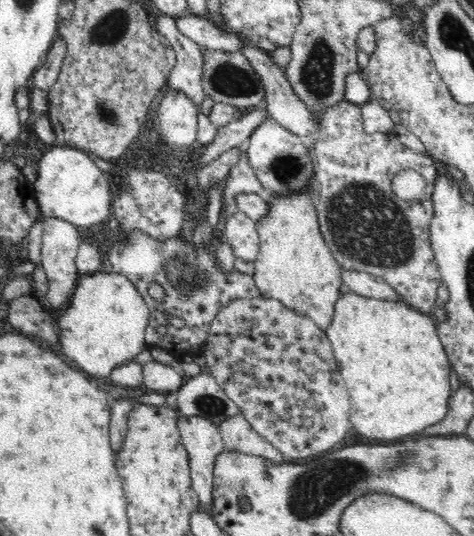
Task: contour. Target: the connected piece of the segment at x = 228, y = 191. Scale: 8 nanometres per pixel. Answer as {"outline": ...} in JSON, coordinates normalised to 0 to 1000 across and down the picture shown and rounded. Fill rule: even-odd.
{"outline":[[[513,278],[504,299],[489,308],[489,315],[477,326],[470,371],[479,405],[504,394],[498,364],[506,364],[506,360],[540,362],[549,353],[553,353],[551,338],[532,317],[532,310],[523,302],[523,289]]]}

